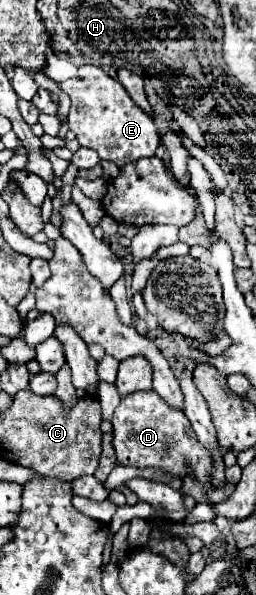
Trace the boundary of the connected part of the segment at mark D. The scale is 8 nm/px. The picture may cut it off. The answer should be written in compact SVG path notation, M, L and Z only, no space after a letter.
M155 390L123 396L111 422L113 446L121 466L163 468L169 470L175 478L183 478L185 468L191 466L195 470L195 476L203 484L209 484L209 470L213 466L209 452L197 442L185 414L181 410L165 406L165 400Z

